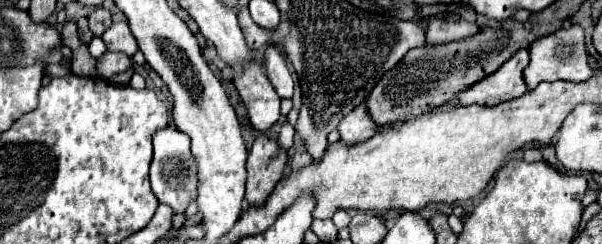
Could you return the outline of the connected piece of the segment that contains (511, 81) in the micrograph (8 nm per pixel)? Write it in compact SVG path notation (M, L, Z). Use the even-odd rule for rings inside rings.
M521 49L517 51L497 73L485 77L483 81L475 83L471 89L459 93L459 105L497 105L497 103L503 103L503 101L509 101L509 99L515 99L515 97L521 97L525 95L529 89L527 89L527 83L523 81L523 69L529 65L529 49Z

